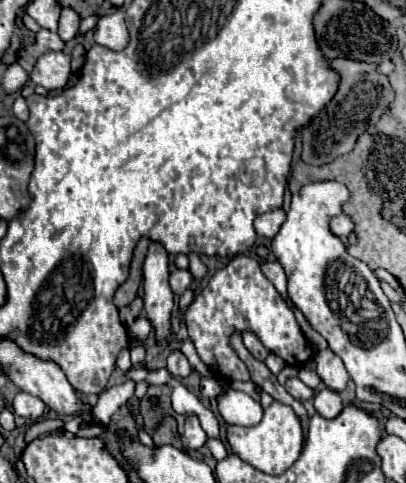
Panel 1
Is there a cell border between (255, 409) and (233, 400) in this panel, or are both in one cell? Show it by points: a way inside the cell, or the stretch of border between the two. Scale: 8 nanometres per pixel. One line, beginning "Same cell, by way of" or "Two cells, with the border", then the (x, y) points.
Same cell, by way of (243, 411)

